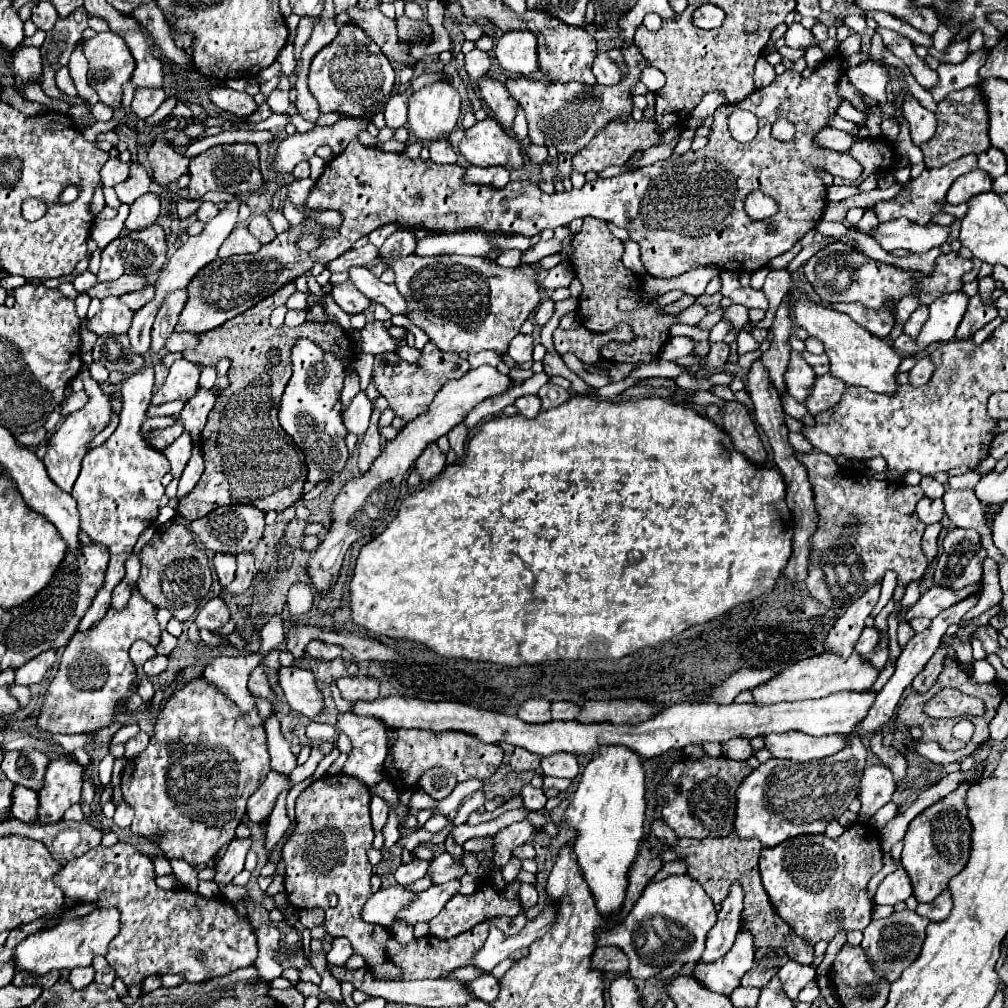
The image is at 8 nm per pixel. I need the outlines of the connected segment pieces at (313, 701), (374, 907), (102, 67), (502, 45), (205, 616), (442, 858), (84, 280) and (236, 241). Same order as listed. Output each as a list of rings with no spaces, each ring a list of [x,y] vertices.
[[[279,667],[277,681],[285,691],[285,699],[297,713],[315,719],[323,711],[323,695],[319,693],[313,673],[297,667]]]
[[[389,885],[389,887],[381,887],[363,907],[363,921],[367,923],[379,923],[385,927],[391,927],[397,911],[405,909],[405,905],[409,905],[409,901],[413,901],[413,897],[417,897],[415,891],[411,891],[409,887],[403,885]]]
[[[97,33],[93,39],[85,41],[85,57],[89,61],[89,85],[99,93],[101,101],[107,103],[111,109],[121,107],[121,95],[123,95],[123,85],[131,81],[133,69],[135,69],[135,59],[125,43],[125,39],[117,33]]]
[[[509,31],[503,33],[495,47],[499,65],[515,75],[529,77],[539,71],[537,65],[537,41],[531,31]]]
[[[219,597],[207,601],[207,605],[195,617],[197,629],[209,629],[211,633],[219,631],[227,621],[229,621],[229,607]]]
[[[441,853],[431,861],[429,873],[433,875],[433,883],[445,883],[451,879],[461,879],[467,869],[463,859],[453,859],[449,853]]]
[[[89,271],[77,275],[75,281],[73,281],[73,285],[75,285],[75,289],[77,289],[79,293],[87,293],[95,283],[97,283],[97,277],[95,277],[93,273],[89,273]]]
[[[237,225],[231,235],[225,239],[225,243],[221,245],[219,249],[219,257],[225,259],[225,257],[231,257],[231,255],[237,255],[237,253],[257,253],[261,249],[261,243],[247,231],[245,225]]]

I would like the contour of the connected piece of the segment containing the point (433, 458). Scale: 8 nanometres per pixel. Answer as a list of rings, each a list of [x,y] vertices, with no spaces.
[[[431,443],[415,461],[415,471],[423,483],[437,479],[437,475],[441,475],[443,469],[445,469],[445,455],[439,451],[437,443]]]

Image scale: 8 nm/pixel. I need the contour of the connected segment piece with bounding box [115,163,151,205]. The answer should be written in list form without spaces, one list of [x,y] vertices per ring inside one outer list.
[[[131,163],[131,175],[127,181],[123,181],[121,185],[115,187],[117,191],[117,197],[121,203],[133,203],[135,199],[139,199],[141,195],[145,195],[149,191],[149,185],[151,185],[151,179],[145,171],[143,165],[137,165],[137,163]]]

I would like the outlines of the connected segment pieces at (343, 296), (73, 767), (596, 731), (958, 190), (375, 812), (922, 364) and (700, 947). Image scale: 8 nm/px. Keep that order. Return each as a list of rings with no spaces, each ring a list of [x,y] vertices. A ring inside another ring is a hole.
[[[351,281],[333,285],[331,297],[345,313],[363,313],[369,307],[369,299],[365,295],[361,295]]]
[[[55,759],[45,769],[45,785],[41,785],[37,797],[37,817],[35,825],[47,825],[63,819],[63,813],[81,801],[83,787],[83,767],[73,759]]]
[[[865,691],[865,693],[835,693],[823,699],[815,701],[797,701],[797,703],[775,703],[775,705],[717,705],[717,703],[675,703],[665,707],[655,719],[643,721],[643,723],[625,723],[625,725],[613,725],[613,723],[579,723],[579,721],[549,721],[541,725],[529,725],[521,721],[519,717],[511,717],[505,713],[493,713],[483,711],[473,705],[457,703],[457,701],[423,701],[415,697],[379,697],[375,701],[355,701],[353,713],[363,717],[375,717],[385,723],[387,729],[431,729],[431,731],[465,731],[471,735],[477,735],[481,741],[489,743],[501,743],[507,741],[511,745],[523,747],[531,753],[537,753],[541,757],[565,751],[573,755],[593,755],[601,745],[623,745],[643,759],[657,757],[669,749],[683,749],[691,743],[701,741],[729,741],[733,737],[759,737],[769,733],[785,733],[789,729],[803,731],[809,735],[829,735],[839,733],[845,735],[851,731],[855,723],[865,719],[869,709],[873,707],[877,693]]]
[[[975,169],[971,173],[965,173],[961,175],[953,185],[951,189],[947,191],[947,201],[957,205],[957,203],[963,203],[967,201],[969,197],[973,195],[979,195],[979,193],[987,193],[991,191],[991,177],[989,173],[981,171],[981,169]]]
[[[373,797],[371,799],[371,819],[373,819],[373,829],[375,833],[379,833],[389,817],[389,807],[381,797]]]
[[[921,357],[917,359],[915,367],[909,371],[909,383],[919,387],[919,385],[925,385],[933,375],[933,363],[927,359],[927,357]]]
[[[671,875],[663,881],[651,881],[643,889],[641,897],[637,899],[633,909],[629,911],[629,915],[621,923],[617,923],[613,929],[599,931],[597,947],[599,945],[601,947],[615,945],[615,947],[623,949],[629,957],[629,963],[631,963],[629,975],[633,979],[651,979],[651,977],[657,977],[671,963],[697,963],[705,951],[707,933],[715,925],[715,921],[717,921],[717,911],[715,911],[711,897],[705,893],[705,889],[689,875]]]

